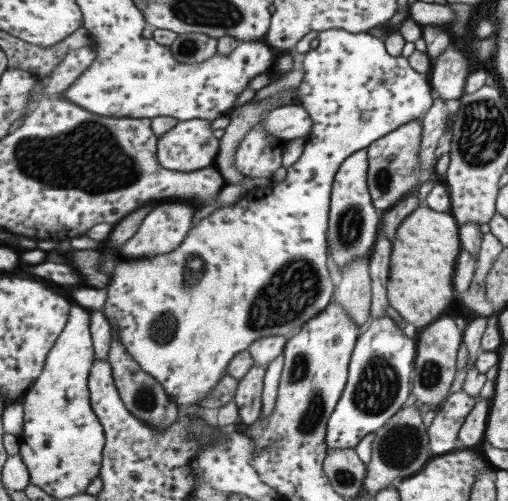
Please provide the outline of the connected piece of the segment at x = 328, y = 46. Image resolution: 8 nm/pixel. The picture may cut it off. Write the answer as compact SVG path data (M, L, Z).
M333 28L319 33L318 38L318 46L304 54L303 70L305 75L299 86L298 104L309 112L313 122L312 132L308 136L305 151L300 160L287 169L286 178L280 183L270 183L266 187L250 190L239 201L226 207L217 208L210 216L191 229L189 237L174 252L157 254L147 258L118 258L114 273L109 281L108 296L102 310L103 313L109 318L111 324L117 324L119 339L126 347L128 354L133 356L134 360L148 374L151 374L158 382L162 383L170 398L178 405L187 404L196 408L197 412L186 414L191 417L196 427L208 425L208 422L204 422L200 412L199 402L217 388L219 382L229 372L229 366L233 362L233 358L237 357L237 354L242 353L243 350L249 350L250 346L258 339L264 337L282 335L289 339L296 336L310 319L320 314L332 302L332 298L334 298L332 296L334 294L334 282L332 282L330 272L328 272L329 223L334 181L337 180L338 171L345 160L359 150L368 148L378 139L393 133L402 125L414 119L422 119L422 116L428 112L436 99L433 96L429 79L414 70L414 67L410 64L409 56L412 56L417 51L414 42L405 44L402 56L391 56L386 52L386 44L384 44L383 39L378 38L377 35L371 32L355 33L354 31Z

